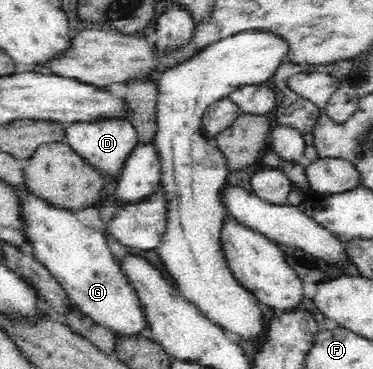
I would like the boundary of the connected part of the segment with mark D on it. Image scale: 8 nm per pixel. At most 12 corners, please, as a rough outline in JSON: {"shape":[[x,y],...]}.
{"shape":[[130,120],[65,126],[65,143],[106,183],[139,142]]}

